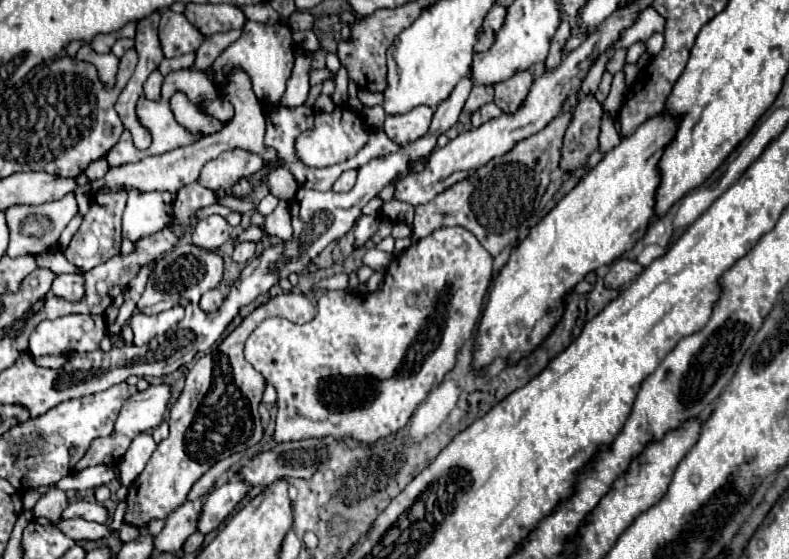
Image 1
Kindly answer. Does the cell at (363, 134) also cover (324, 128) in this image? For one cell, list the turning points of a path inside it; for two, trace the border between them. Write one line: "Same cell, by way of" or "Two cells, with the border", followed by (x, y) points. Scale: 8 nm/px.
Same cell, by way of (349, 146), (327, 131)

